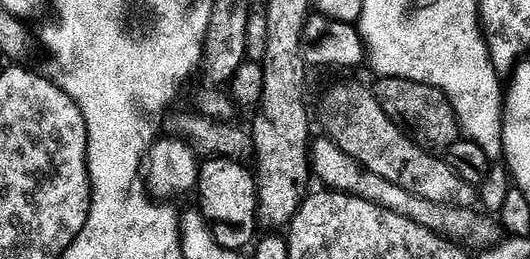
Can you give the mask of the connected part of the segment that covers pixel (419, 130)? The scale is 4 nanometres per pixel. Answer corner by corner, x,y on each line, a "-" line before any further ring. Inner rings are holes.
377,76
371,82
376,97
388,112
388,116
407,133
410,140
418,147
431,153
447,150
454,139
461,137
461,127
457,110
446,91
424,80
408,76

